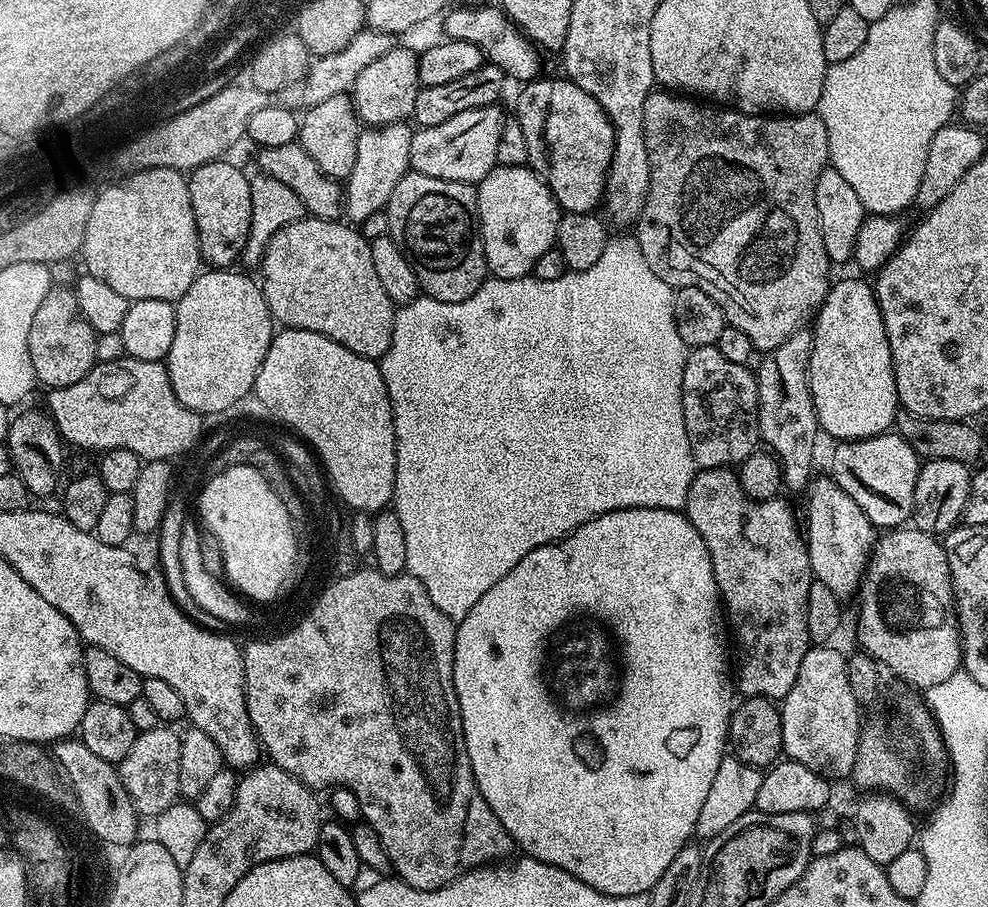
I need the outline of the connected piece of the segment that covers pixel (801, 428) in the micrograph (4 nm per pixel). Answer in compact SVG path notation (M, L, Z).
M801 330L790 334L782 346L763 353L764 361L755 371L758 386L758 422L763 447L780 464L780 478L785 489L803 493L813 479L812 455L816 452L818 425L810 394L808 367L812 353L812 333Z

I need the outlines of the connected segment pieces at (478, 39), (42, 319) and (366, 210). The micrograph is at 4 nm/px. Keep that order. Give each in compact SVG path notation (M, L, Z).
M482 4L478 8L452 6L443 13L443 18L447 39L470 42L478 46L478 50L482 50L485 61L501 68L505 77L512 79L513 76L514 79L520 80L519 82L527 82L541 75L541 49L520 31L520 27L509 18L503 8L499 6L491 8L488 4Z
M53 287L51 292L42 298L42 306L38 306L38 314L34 314L34 322L30 326L28 335L28 349L30 350L30 362L34 366L34 374L41 385L45 384L45 389L65 388L74 386L91 368L98 363L96 358L96 338L97 332L92 329L90 322L82 318L82 310L78 310L76 293L71 287Z
M407 123L381 124L379 126L368 126L363 129L358 138L358 158L354 158L354 170L350 170L346 181L344 194L343 215L353 225L360 226L363 220L371 218L375 212L383 213L390 202L390 194L394 194L394 186L410 170L410 142L412 141L413 129Z

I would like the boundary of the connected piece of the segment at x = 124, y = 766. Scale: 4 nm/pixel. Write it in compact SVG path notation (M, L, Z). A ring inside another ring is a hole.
M157 726L154 730L137 732L134 746L130 746L126 758L119 762L120 781L122 786L126 786L126 794L130 794L130 802L134 802L141 817L158 817L162 810L170 810L170 806L181 799L178 769L182 759L182 742L181 733L176 730L172 726Z

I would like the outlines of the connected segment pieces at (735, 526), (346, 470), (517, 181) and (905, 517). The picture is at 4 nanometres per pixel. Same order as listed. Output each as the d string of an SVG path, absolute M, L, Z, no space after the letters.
M731 467L706 468L697 471L690 482L683 511L689 522L702 534L706 550L710 550L710 562L714 566L714 578L720 591L734 652L740 655L738 664L738 692L741 697L760 697L773 702L783 701L798 678L798 666L806 658L810 647L806 626L806 598L814 579L808 545L805 537L796 529L796 512L784 501L751 500L740 489L740 477Z
M284 328L273 335L270 350L266 350L266 358L262 358L262 366L256 375L254 396L264 403L266 411L273 412L282 423L289 424L288 428L297 437L307 441L311 451L318 457L335 495L341 501L344 499L352 510L376 514L393 503L395 424L390 394L377 361L354 354L346 350L346 346L317 332Z
M501 164L492 168L476 188L476 209L480 215L480 236L484 239L488 271L497 280L513 280L529 275L534 262L538 262L538 258L542 258L542 254L546 254L546 250L555 245L562 209L547 182L537 172L533 172L531 167Z
M889 430L861 440L845 440L835 445L832 452L833 480L862 506L866 518L880 530L891 530L907 525L914 510L914 486L922 463L912 444L906 442L899 432Z

